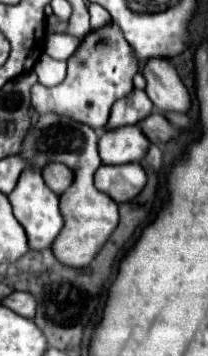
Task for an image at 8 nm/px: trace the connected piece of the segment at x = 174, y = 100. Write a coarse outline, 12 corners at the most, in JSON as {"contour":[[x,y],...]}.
{"contour":[[149,60],[145,92],[159,112],[189,112],[191,96],[167,60]]}

